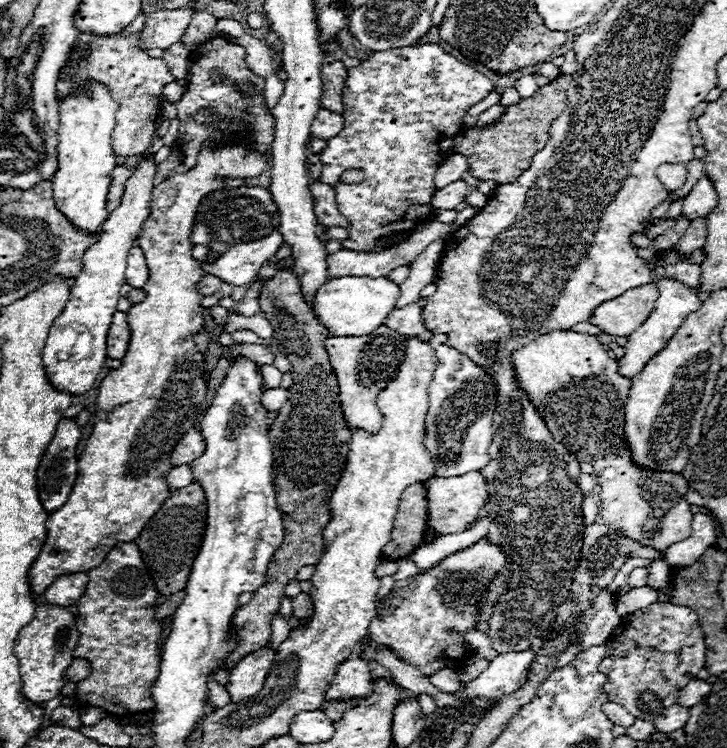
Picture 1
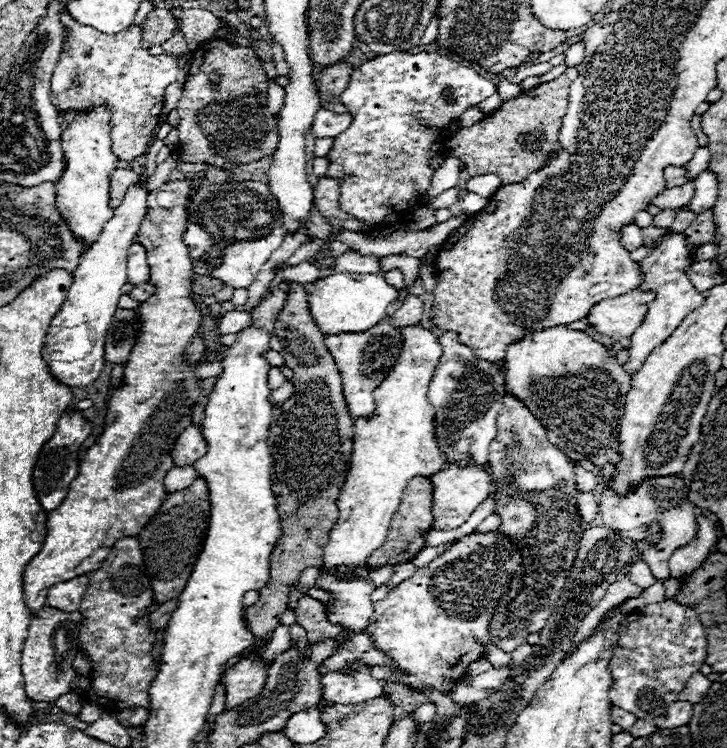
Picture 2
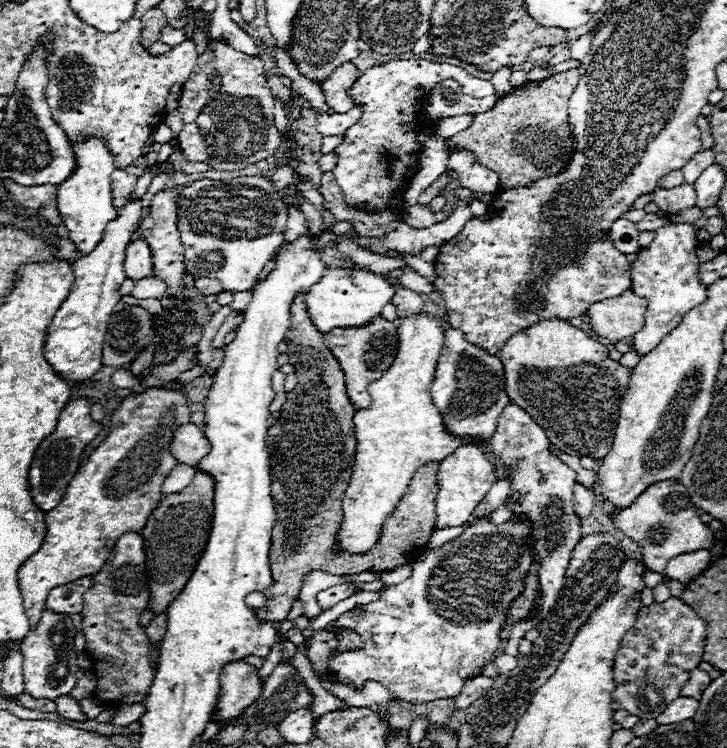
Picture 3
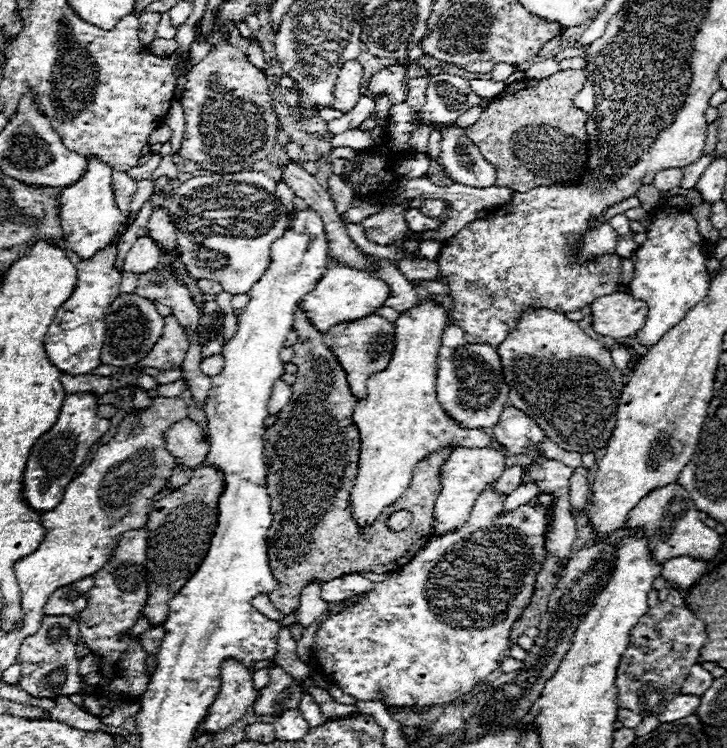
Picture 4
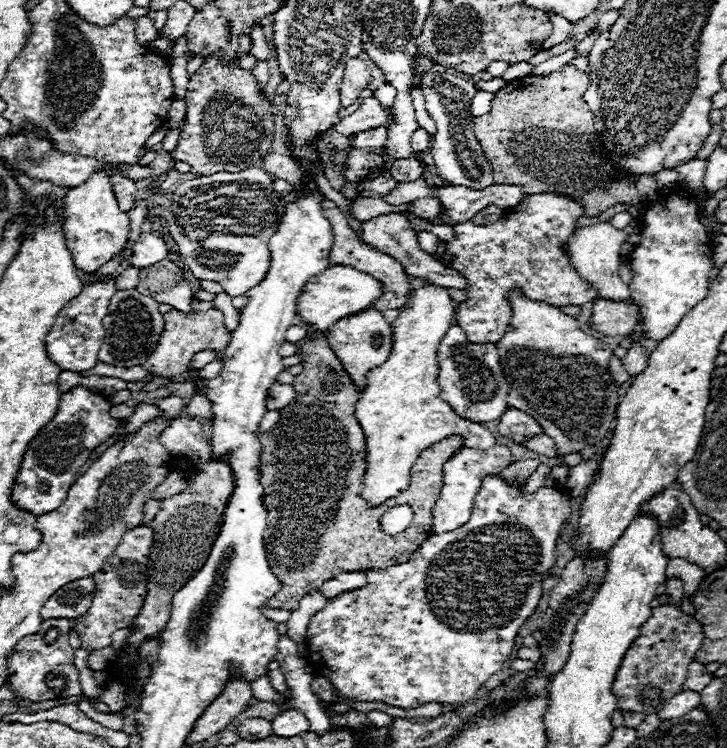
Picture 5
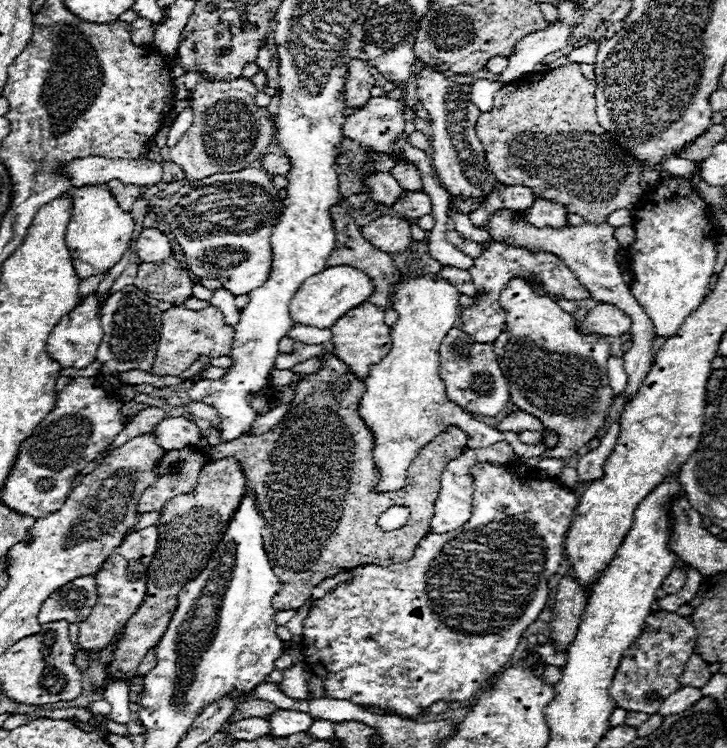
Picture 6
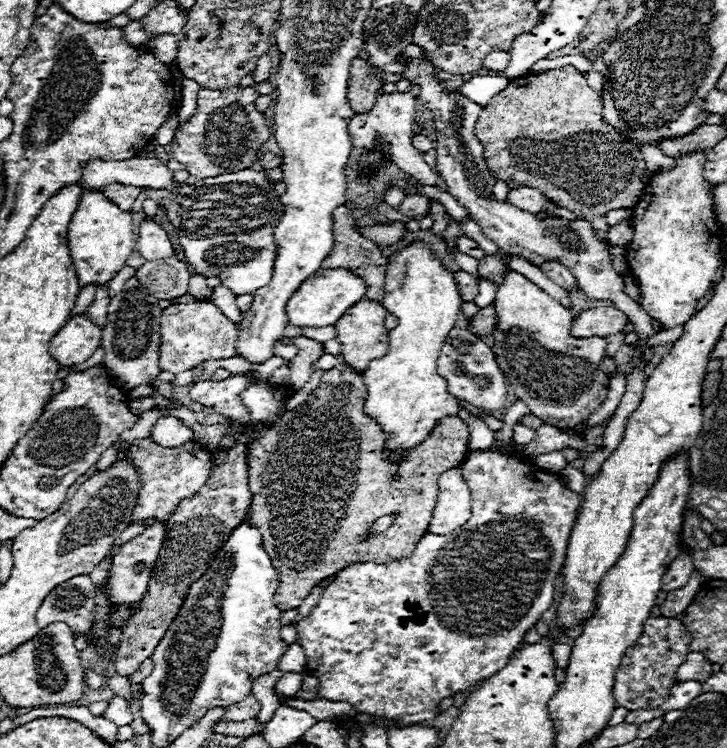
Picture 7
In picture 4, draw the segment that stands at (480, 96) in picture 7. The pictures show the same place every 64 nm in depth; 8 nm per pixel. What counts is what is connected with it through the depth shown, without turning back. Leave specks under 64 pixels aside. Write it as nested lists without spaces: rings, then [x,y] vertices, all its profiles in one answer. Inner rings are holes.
[[[474,106],[472,110],[468,110],[466,112],[466,116],[464,118],[460,118],[460,120],[456,120],[456,124],[460,124],[460,126],[472,126],[478,118],[480,118],[480,114],[484,112],[484,108],[482,106]]]

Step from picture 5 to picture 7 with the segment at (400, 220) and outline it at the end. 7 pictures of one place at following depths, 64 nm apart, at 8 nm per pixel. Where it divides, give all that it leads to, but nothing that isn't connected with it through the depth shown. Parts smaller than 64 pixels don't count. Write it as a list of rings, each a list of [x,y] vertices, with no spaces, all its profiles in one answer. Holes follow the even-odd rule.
[[[398,222],[398,224],[378,224],[378,226],[370,226],[370,228],[358,226],[358,232],[378,246],[390,246],[390,244],[396,244],[398,240],[402,240],[404,224],[402,222]],[[462,270],[456,272],[456,284],[458,284],[460,292],[462,292],[464,302],[472,302],[478,296],[478,284],[468,272],[462,272]]]

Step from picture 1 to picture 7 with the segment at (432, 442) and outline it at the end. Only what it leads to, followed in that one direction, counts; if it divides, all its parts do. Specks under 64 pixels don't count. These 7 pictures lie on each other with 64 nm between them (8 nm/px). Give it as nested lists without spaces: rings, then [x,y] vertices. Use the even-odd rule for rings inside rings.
[[[452,328],[452,332],[448,334],[448,338],[440,350],[438,372],[440,372],[440,376],[446,378],[448,392],[452,392],[452,396],[456,396],[458,400],[462,400],[466,404],[472,404],[486,412],[494,412],[494,410],[502,408],[506,402],[504,374],[496,364],[496,356],[494,356],[492,348],[466,328]]]

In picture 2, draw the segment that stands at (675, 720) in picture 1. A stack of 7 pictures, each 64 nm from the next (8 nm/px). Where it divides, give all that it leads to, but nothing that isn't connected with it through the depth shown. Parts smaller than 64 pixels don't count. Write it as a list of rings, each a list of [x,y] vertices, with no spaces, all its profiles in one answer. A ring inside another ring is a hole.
[[[672,702],[668,704],[666,712],[662,716],[658,716],[654,720],[654,724],[658,728],[676,728],[676,726],[682,726],[682,724],[688,724],[688,720],[692,718],[692,710],[694,710],[694,704],[692,702]]]

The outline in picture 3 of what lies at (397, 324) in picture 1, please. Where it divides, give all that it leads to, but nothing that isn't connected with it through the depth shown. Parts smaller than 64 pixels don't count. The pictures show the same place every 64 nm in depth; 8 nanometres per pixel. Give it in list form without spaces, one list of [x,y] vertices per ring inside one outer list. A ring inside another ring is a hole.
[[[396,282],[392,286],[394,286],[394,298],[390,302],[396,306],[398,318],[404,318],[404,316],[408,316],[412,312],[422,312],[424,302],[422,302],[422,298],[416,292],[404,288],[400,282]]]

